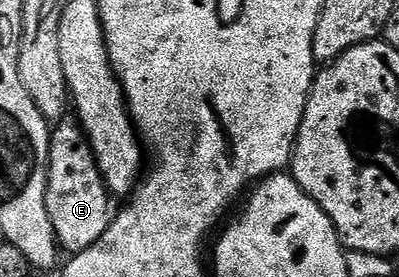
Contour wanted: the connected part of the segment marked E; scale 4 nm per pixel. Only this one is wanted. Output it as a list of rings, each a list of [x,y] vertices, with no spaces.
[[[67,121],[54,123],[51,130],[45,208],[49,212],[49,220],[53,224],[60,247],[66,253],[68,250],[68,255],[74,256],[85,252],[85,248],[97,244],[97,240],[105,236],[113,217],[113,195],[103,182],[99,165],[93,156],[93,148],[83,127],[78,121]]]

